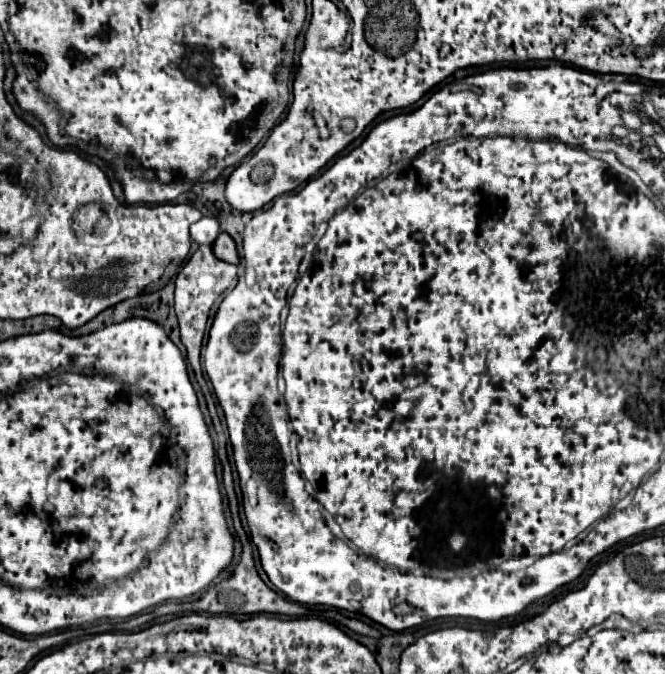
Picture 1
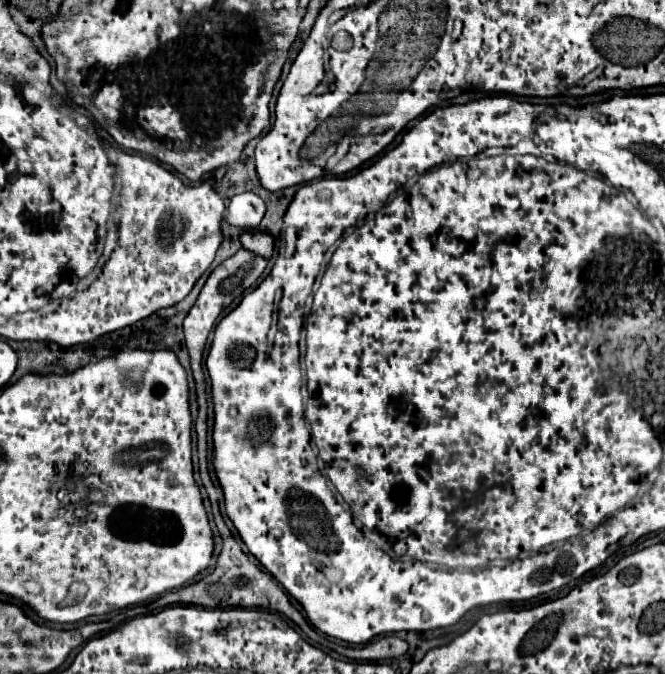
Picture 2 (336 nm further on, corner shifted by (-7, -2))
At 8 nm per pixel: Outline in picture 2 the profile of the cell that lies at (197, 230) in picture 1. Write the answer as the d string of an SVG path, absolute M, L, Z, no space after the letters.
M240 193L232 197L224 213L224 221L240 229L256 229L264 217L264 211L266 211L266 205L258 195Z

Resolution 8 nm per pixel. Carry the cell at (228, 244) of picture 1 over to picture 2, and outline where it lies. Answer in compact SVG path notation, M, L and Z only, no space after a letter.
M242 231L240 233L240 243L246 251L252 251L254 255L260 255L264 259L270 259L272 255L272 245L274 245L274 239L272 235L268 233L262 233L262 231Z

